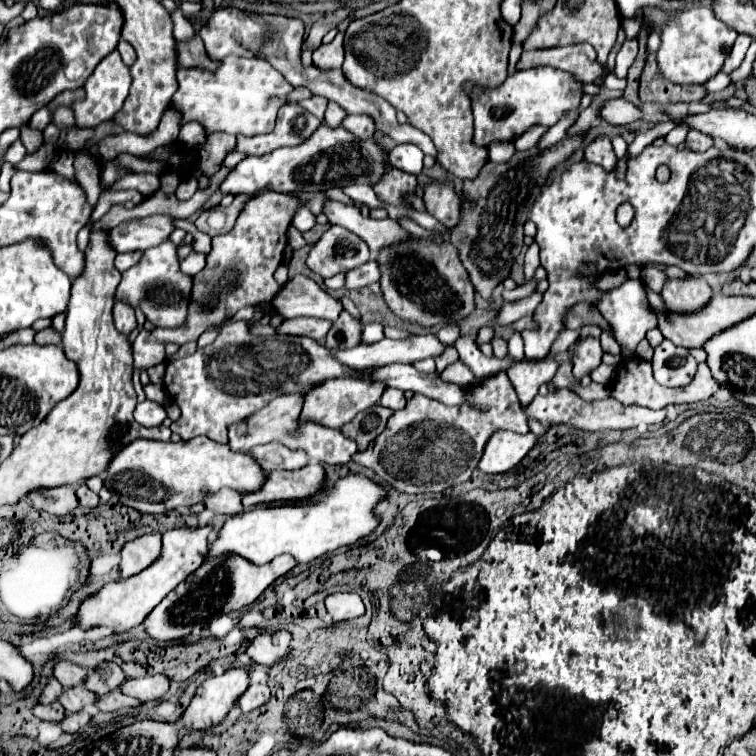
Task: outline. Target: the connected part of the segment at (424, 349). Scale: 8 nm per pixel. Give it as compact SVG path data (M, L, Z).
M410 334L402 340L388 340L382 338L374 344L360 344L352 350L340 350L336 356L342 364L352 368L370 368L370 366L384 366L390 362L416 362L424 358L436 358L446 348L454 344L440 344L436 334Z

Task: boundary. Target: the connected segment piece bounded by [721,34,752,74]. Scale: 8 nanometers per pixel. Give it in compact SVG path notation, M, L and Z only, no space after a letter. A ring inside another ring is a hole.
M745 34L738 35L733 45L731 54L725 60L721 71L726 74L730 74L732 71L737 69L741 65L745 57L745 53L751 43L752 40L749 36L746 36Z

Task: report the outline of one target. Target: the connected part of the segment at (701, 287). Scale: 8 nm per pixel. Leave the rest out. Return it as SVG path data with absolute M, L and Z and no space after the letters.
M692 276L686 280L668 280L662 290L662 298L672 312L696 312L712 300L714 292L702 276Z

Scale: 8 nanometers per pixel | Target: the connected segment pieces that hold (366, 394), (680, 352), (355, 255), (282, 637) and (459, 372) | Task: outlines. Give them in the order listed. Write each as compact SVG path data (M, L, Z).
M334 378L334 380L326 380L326 382L318 384L316 388L308 390L304 394L304 404L302 404L300 420L308 418L308 420L312 420L316 424L324 424L328 428L340 430L344 424L352 422L352 418L358 412L362 412L362 410L378 404L378 400L380 400L380 396L382 396L384 390L386 390L386 386L380 384L380 382L372 384L372 382L358 380L358 378Z
M664 340L654 348L652 368L658 384L674 388L692 382L698 362L692 358L692 354L686 348L674 346L670 340Z
M334 224L312 246L306 264L322 278L330 278L336 272L358 268L368 260L370 260L368 244L364 244L360 236Z
M280 630L274 634L260 634L248 646L246 654L262 666L276 666L290 656L290 652L292 652L290 640L292 640L292 636L286 630Z
M459 359L456 363L446 366L440 376L444 381L454 382L463 386L468 386L474 380L474 374L464 366L464 363Z

